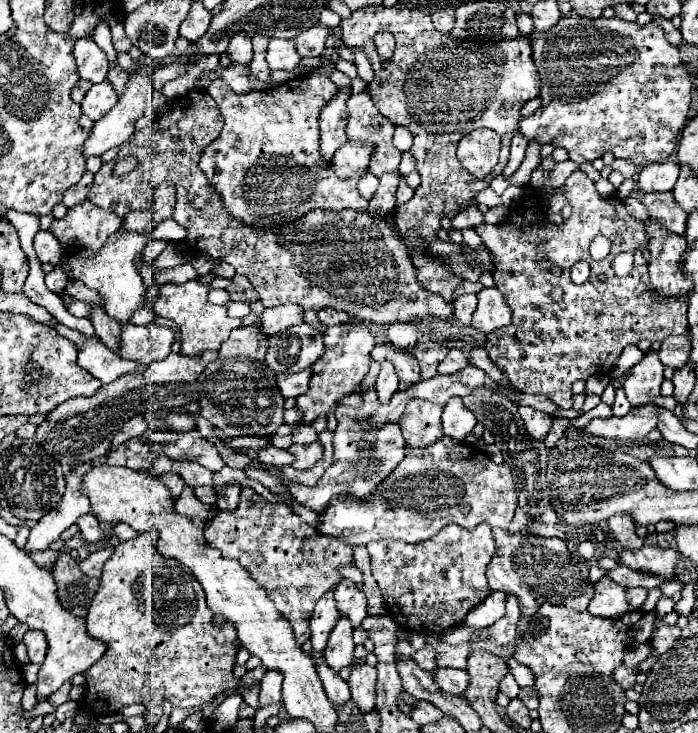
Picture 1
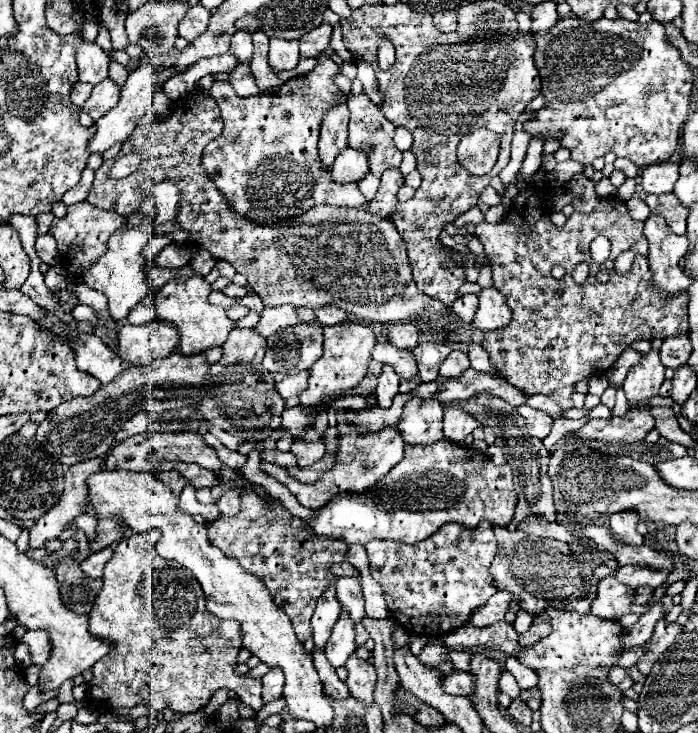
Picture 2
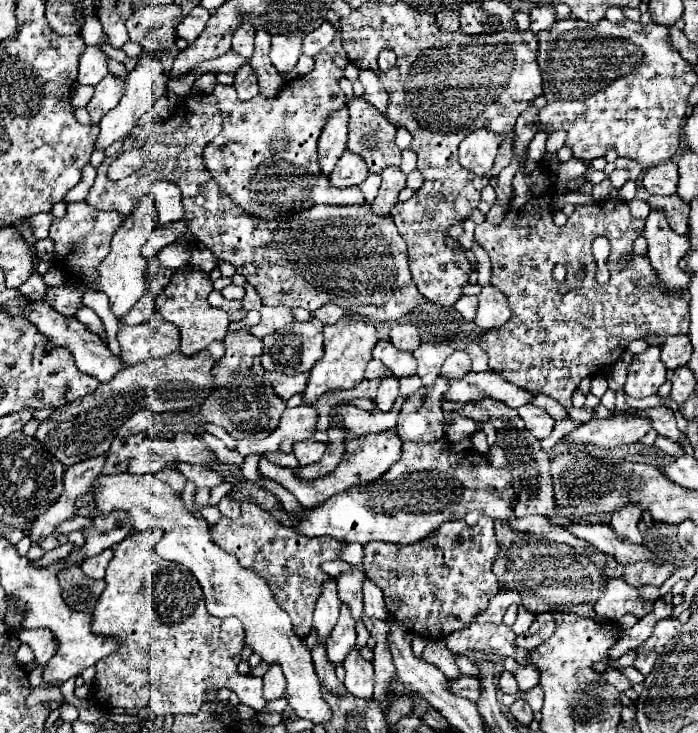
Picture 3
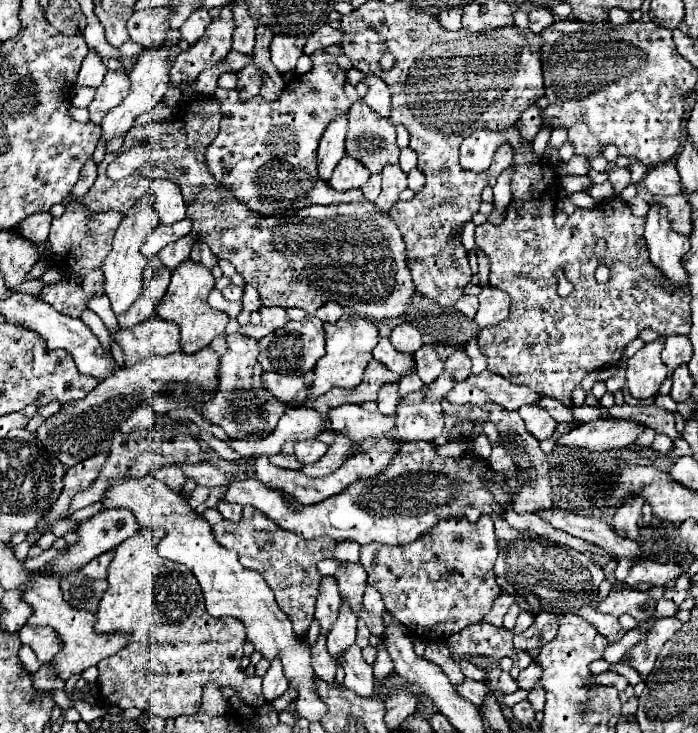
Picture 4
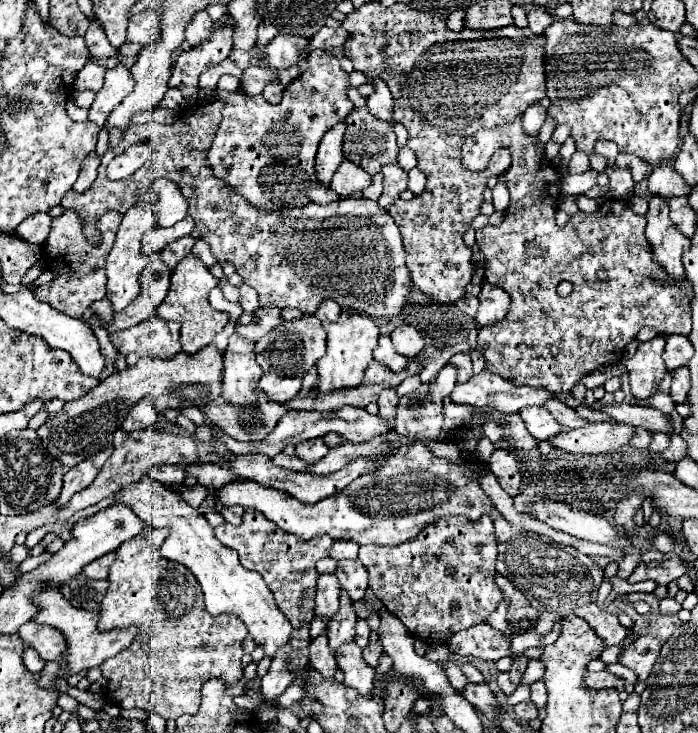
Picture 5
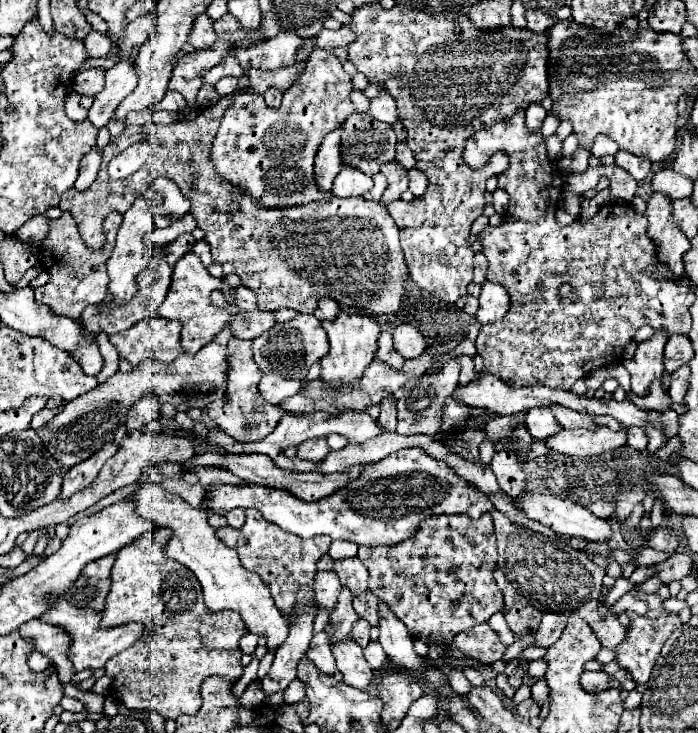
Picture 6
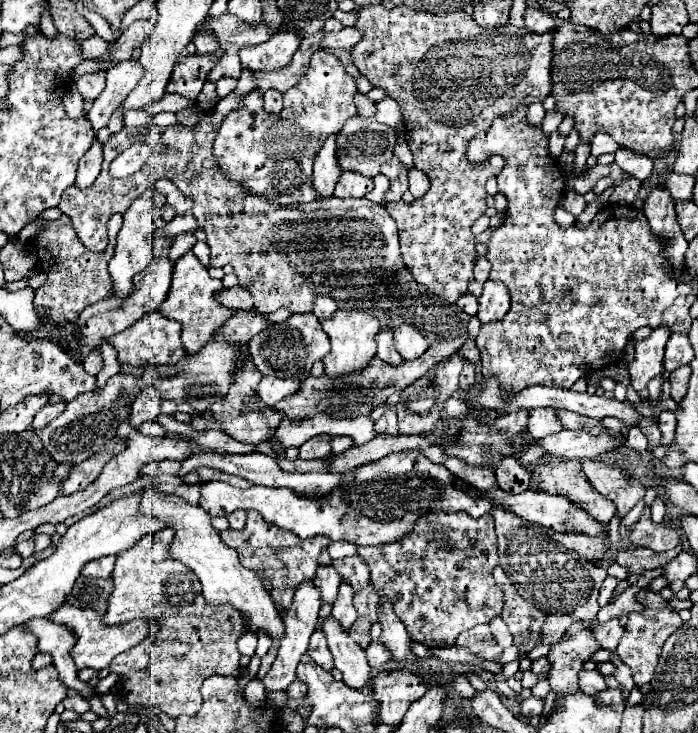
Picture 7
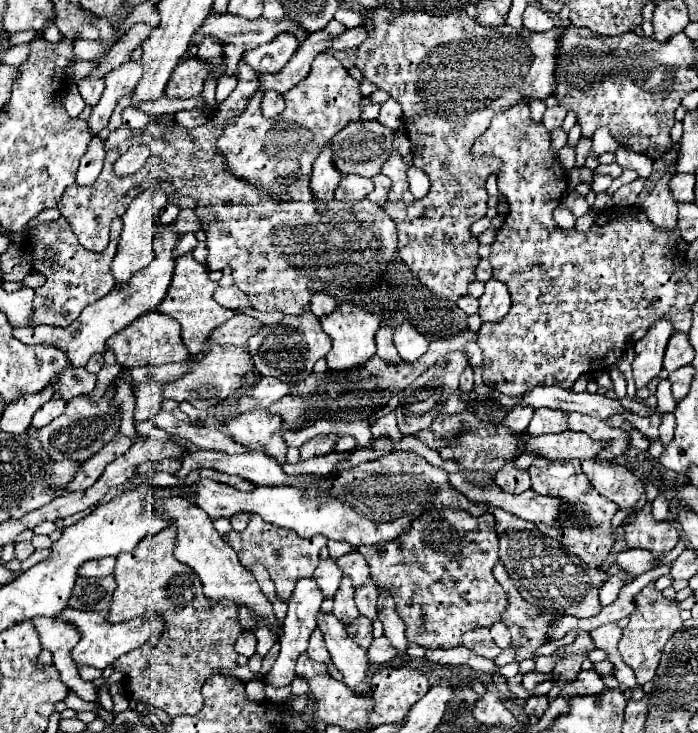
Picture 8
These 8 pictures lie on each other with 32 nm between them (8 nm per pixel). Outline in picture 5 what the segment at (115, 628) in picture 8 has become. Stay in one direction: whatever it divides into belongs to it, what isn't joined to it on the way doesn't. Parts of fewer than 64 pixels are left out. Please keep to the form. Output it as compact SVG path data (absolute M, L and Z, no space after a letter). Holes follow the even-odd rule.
M44 588L44 590L40 590L38 594L34 594L34 600L42 608L40 614L34 616L34 620L40 622L40 624L50 624L50 626L58 628L64 634L66 642L68 642L68 648L64 652L64 660L70 666L68 674L78 674L80 670L88 670L88 668L100 666L104 660L108 660L108 658L116 656L118 652L122 652L124 648L128 648L132 644L134 636L138 634L136 626L116 628L116 630L108 630L108 632L98 630L98 626L96 626L98 620L100 620L98 612L74 608L72 604L68 604L64 600L64 596L56 588Z

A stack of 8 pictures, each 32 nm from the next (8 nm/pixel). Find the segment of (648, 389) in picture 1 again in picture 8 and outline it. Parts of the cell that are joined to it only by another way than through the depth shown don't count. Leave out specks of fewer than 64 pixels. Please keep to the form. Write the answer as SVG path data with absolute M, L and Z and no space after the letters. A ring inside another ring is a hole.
M662 318L648 328L644 338L640 338L634 344L636 358L632 362L632 370L634 370L634 380L638 388L648 386L648 382L660 374L664 350L672 334L674 334L672 324Z

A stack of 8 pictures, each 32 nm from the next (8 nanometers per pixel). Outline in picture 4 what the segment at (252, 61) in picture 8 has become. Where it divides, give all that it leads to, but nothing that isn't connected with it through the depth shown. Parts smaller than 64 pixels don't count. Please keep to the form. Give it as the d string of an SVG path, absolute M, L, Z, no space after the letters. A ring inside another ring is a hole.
M276 34L270 44L270 60L278 72L290 72L296 68L296 62L306 44L304 36L284 36ZM231 50L226 58L222 59L218 64L224 64L231 67L234 70L241 70L253 61L252 55L244 55L235 50Z

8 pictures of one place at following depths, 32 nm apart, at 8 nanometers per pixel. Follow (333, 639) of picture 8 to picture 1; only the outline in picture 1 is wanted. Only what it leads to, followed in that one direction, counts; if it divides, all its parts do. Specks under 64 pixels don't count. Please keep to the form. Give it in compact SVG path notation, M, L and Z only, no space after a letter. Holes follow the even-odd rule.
M356 658L350 664L350 678L348 678L348 686L352 692L352 698L356 700L356 704L360 704L362 712L370 712L374 708L374 688L376 688L376 668L366 664L366 662L358 662Z

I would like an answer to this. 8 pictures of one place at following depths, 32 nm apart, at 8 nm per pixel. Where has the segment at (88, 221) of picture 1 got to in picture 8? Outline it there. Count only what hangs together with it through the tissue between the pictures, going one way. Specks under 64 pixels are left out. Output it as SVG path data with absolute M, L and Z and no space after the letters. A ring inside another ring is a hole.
M58 218L54 222L44 222L36 226L28 240L26 240L26 252L22 256L22 264L28 264L32 272L44 274L46 284L42 288L36 288L34 292L34 304L32 304L32 324L48 324L48 326L68 326L72 324L80 312L88 305L98 301L108 294L108 288L116 284L110 264L118 250L118 240L122 232L122 220L116 218L112 222L110 230L110 244L104 252L88 252L70 230L68 222L64 218Z

